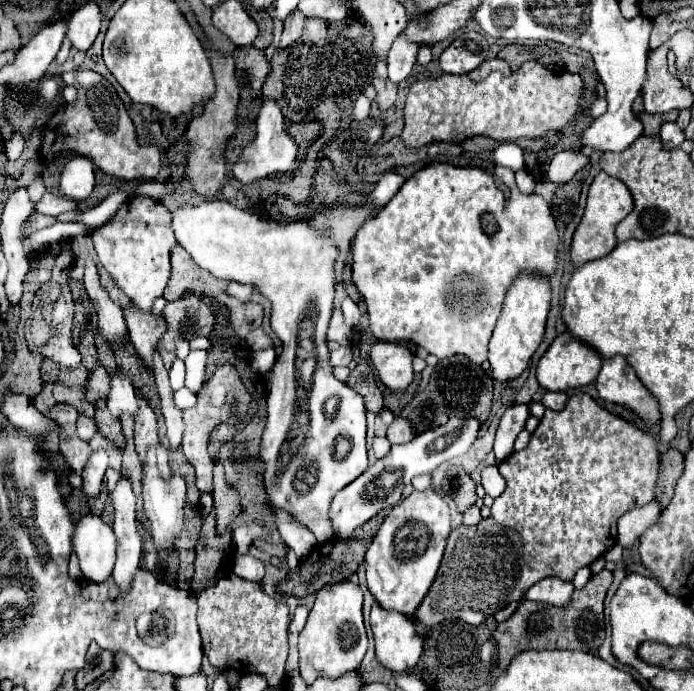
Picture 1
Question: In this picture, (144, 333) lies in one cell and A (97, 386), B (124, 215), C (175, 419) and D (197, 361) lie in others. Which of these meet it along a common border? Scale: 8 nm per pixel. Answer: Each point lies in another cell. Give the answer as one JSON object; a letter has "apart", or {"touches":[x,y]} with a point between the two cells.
{"A":"apart","B":{"touches":[141,309]},"C":{"touches":[152,361]},"D":"apart"}

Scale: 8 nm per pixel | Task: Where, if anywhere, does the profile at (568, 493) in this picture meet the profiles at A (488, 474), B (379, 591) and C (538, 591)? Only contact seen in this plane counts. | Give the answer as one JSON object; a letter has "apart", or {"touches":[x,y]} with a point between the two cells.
{"A":{"touches":[503,479]},"B":{"touches":[436,573]},"C":{"touches":[545,578]}}

